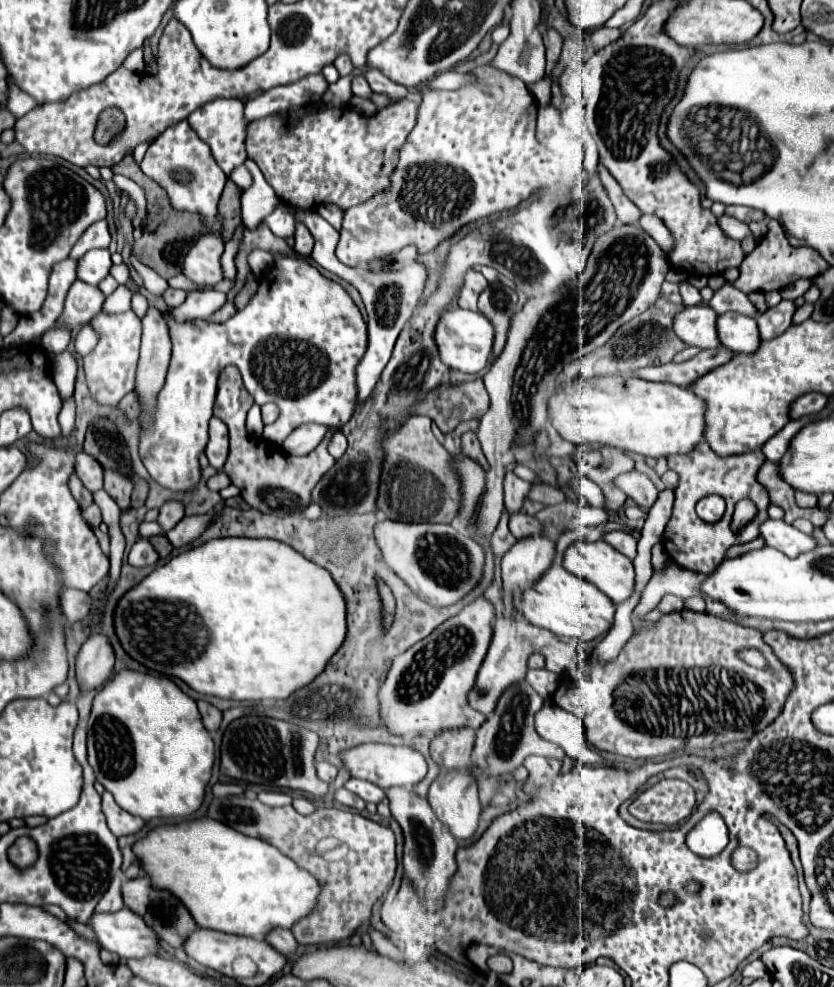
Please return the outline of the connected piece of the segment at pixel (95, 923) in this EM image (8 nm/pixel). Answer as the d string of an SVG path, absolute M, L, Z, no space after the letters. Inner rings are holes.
M121 908L119 912L97 912L91 916L89 926L99 944L121 958L157 954L157 934L129 908Z

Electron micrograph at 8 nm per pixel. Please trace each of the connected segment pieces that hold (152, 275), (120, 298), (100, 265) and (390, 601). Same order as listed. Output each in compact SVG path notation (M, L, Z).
M131 256L131 262L133 262L133 266L137 268L137 272L141 274L145 288L152 294L160 297L169 287L167 280L159 276L151 268L147 268L147 266L141 266L141 264L139 264L139 262L137 262L133 256Z
M119 286L107 300L105 300L105 304L103 304L103 310L105 312L111 312L111 314L115 314L115 312L125 312L125 310L129 310L131 308L131 290L127 288L127 286Z
M95 248L95 250L89 250L81 260L79 260L79 266L77 266L77 278L87 282L87 284L93 284L97 286L111 270L113 262L111 262L111 254L107 248Z
M377 578L377 590L379 590L379 602L381 602L381 626L387 630L395 616L395 598L385 586L385 582L381 582L381 578Z

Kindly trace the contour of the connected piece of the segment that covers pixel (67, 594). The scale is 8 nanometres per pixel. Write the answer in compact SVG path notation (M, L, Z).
M63 588L59 594L59 606L61 606L61 612L67 622L77 622L89 614L91 596L81 590Z

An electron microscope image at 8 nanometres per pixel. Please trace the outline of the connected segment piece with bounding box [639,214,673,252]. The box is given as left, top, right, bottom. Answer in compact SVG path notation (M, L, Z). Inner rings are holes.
M641 214L641 218L639 218L639 226L641 226L645 232L649 232L665 252L667 252L667 248L669 248L669 246L673 246L673 244L669 244L669 242L673 242L673 240L669 238L671 234L667 232L665 224L661 224L655 216Z

